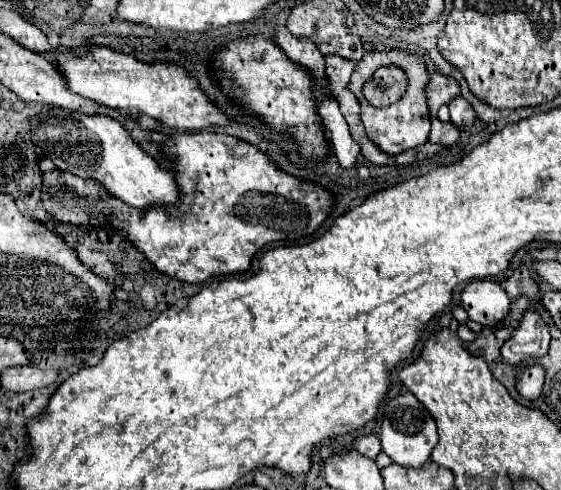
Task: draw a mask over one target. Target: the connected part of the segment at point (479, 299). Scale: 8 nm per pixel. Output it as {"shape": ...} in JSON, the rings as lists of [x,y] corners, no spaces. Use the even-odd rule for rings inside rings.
{"shape":[[[474,280],[462,290],[462,306],[468,316],[480,324],[504,320],[510,310],[510,298],[494,280]]]}

